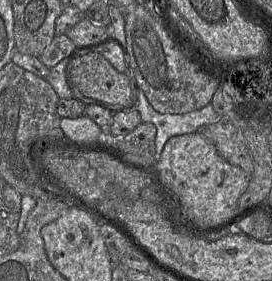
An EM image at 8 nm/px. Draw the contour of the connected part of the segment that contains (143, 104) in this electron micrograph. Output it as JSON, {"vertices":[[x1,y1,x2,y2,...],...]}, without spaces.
{"vertices":[[137,87,136,110,139,111,142,122,153,123,156,127,155,160,160,159,166,141,177,135,194,133,204,125,217,123,220,116,210,104,185,114,161,114,148,102,143,91]]}

